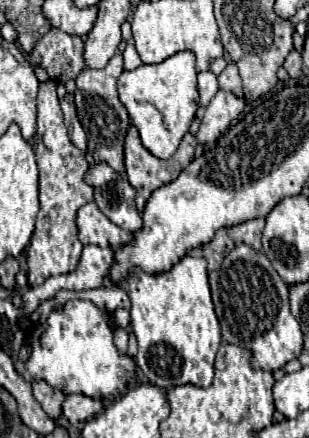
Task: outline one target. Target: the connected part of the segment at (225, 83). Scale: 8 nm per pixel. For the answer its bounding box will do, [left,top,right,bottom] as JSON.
[218,63,242,97]

